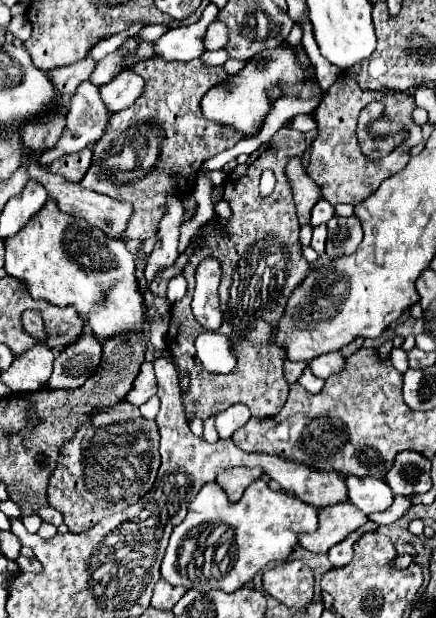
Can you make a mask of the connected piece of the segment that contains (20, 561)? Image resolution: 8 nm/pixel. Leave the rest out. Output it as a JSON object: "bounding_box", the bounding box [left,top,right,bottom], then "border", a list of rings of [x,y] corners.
{"bounding_box":[16,554,42,572],"border":[[[22,554],[16,558],[16,564],[20,566],[20,572],[40,572],[42,570],[42,566],[36,558],[28,558],[28,556],[22,556]]]}

